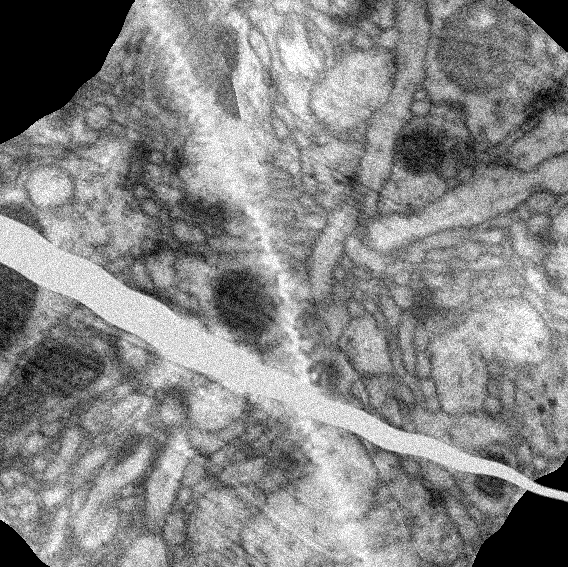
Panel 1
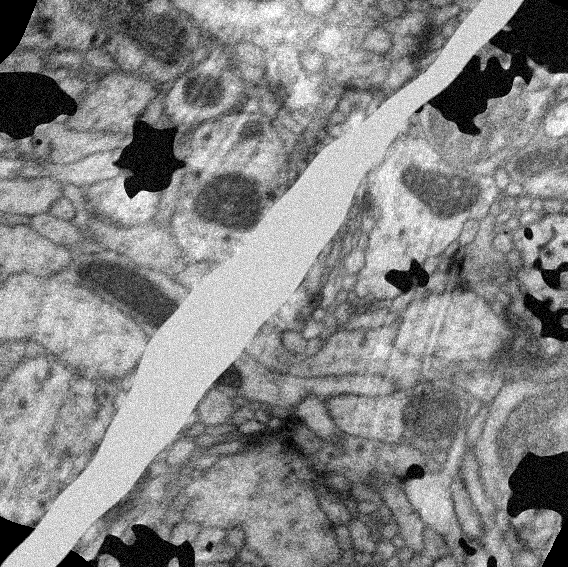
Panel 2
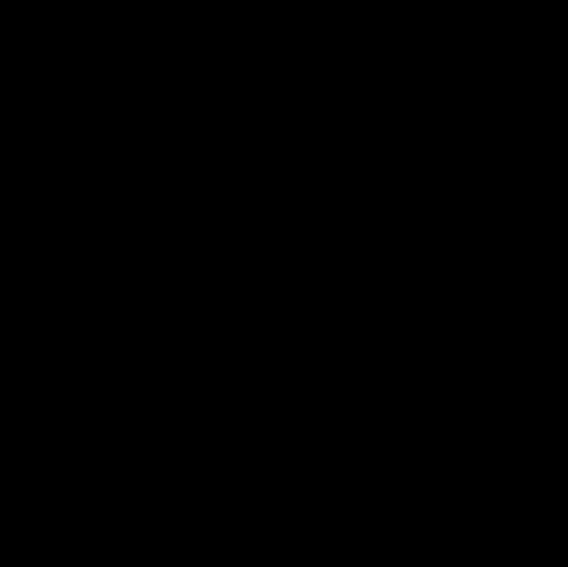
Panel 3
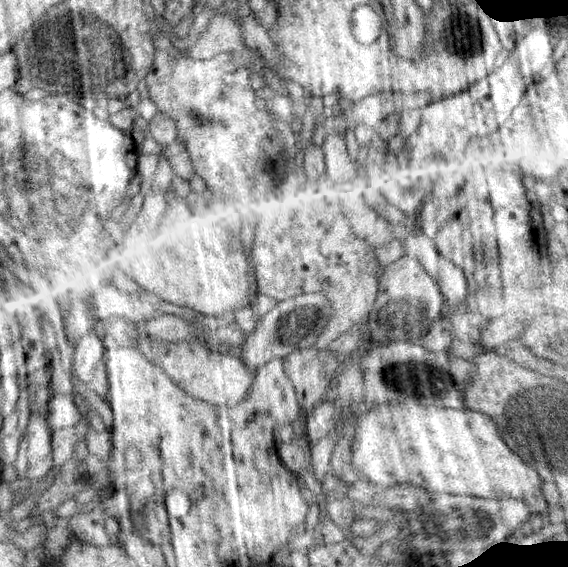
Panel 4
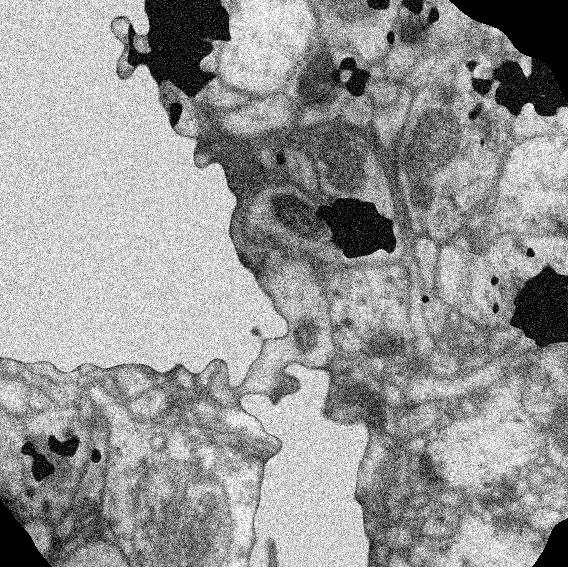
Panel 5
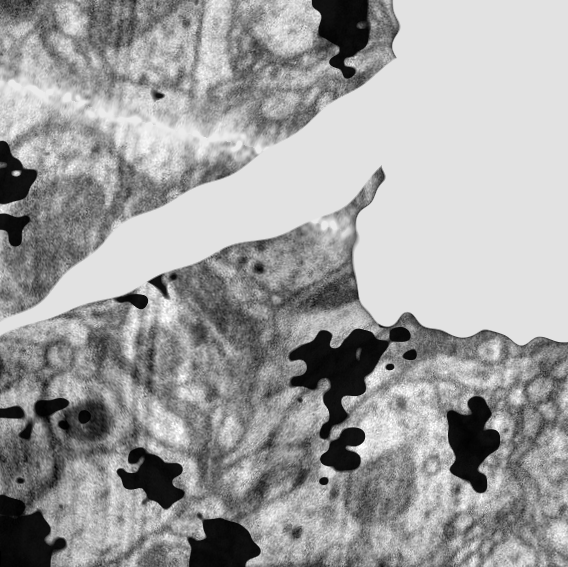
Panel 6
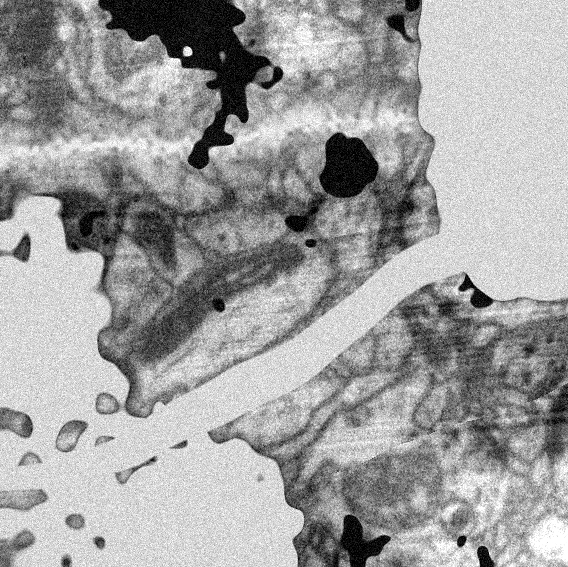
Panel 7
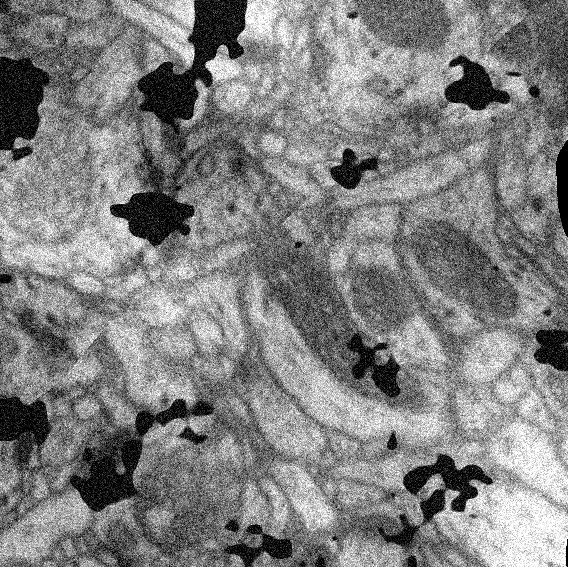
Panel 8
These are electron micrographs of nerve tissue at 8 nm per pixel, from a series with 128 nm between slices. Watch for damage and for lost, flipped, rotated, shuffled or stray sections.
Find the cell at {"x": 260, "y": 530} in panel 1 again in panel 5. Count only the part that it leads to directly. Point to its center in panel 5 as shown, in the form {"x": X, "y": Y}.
{"x": 272, "y": 20}

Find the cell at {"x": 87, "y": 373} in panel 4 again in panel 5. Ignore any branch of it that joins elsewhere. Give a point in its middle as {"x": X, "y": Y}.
{"x": 135, "y": 382}

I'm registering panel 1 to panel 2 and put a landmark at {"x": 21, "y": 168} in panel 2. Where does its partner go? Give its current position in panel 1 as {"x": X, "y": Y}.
{"x": 129, "y": 514}

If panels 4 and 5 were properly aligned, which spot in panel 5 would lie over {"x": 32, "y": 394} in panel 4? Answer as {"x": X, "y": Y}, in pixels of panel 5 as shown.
{"x": 44, "y": 379}

